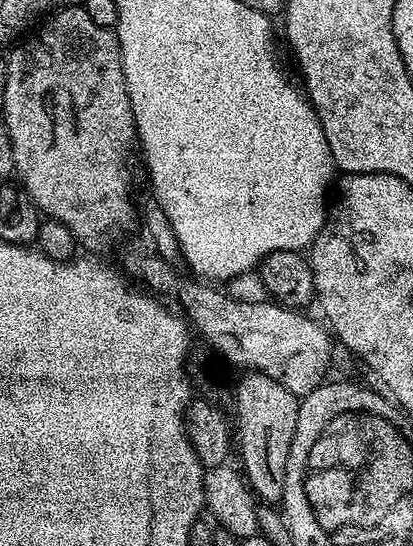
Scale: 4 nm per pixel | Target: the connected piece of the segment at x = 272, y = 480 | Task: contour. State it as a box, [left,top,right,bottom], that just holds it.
[233,371,299,506]

